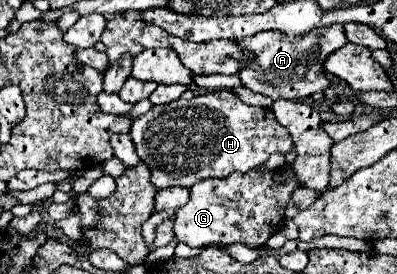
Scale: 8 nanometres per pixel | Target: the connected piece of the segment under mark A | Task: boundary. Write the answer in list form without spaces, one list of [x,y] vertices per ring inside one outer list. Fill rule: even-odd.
[[[339,23],[315,29],[313,33],[305,35],[285,35],[279,31],[263,31],[245,39],[239,39],[243,49],[253,51],[255,61],[249,65],[243,65],[243,69],[237,73],[241,83],[255,91],[261,93],[269,99],[303,99],[309,97],[317,91],[323,91],[329,87],[329,79],[321,71],[321,63],[325,61],[325,55],[337,51],[347,43],[347,37],[343,33],[343,27]]]

